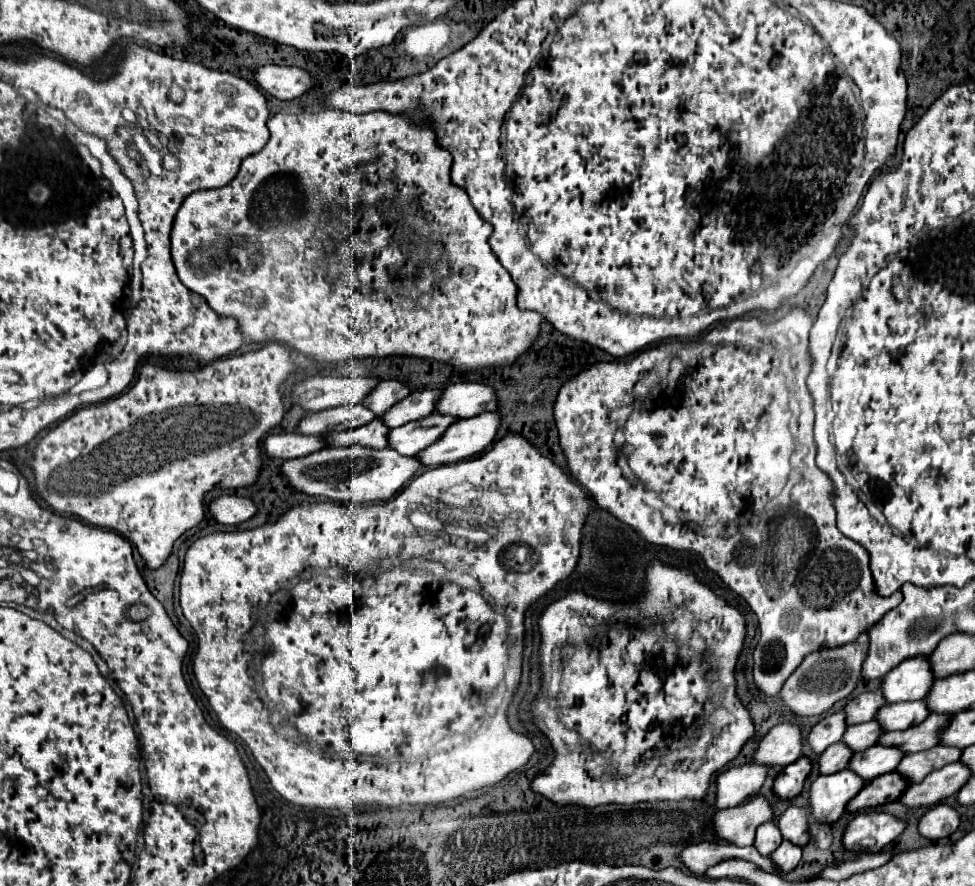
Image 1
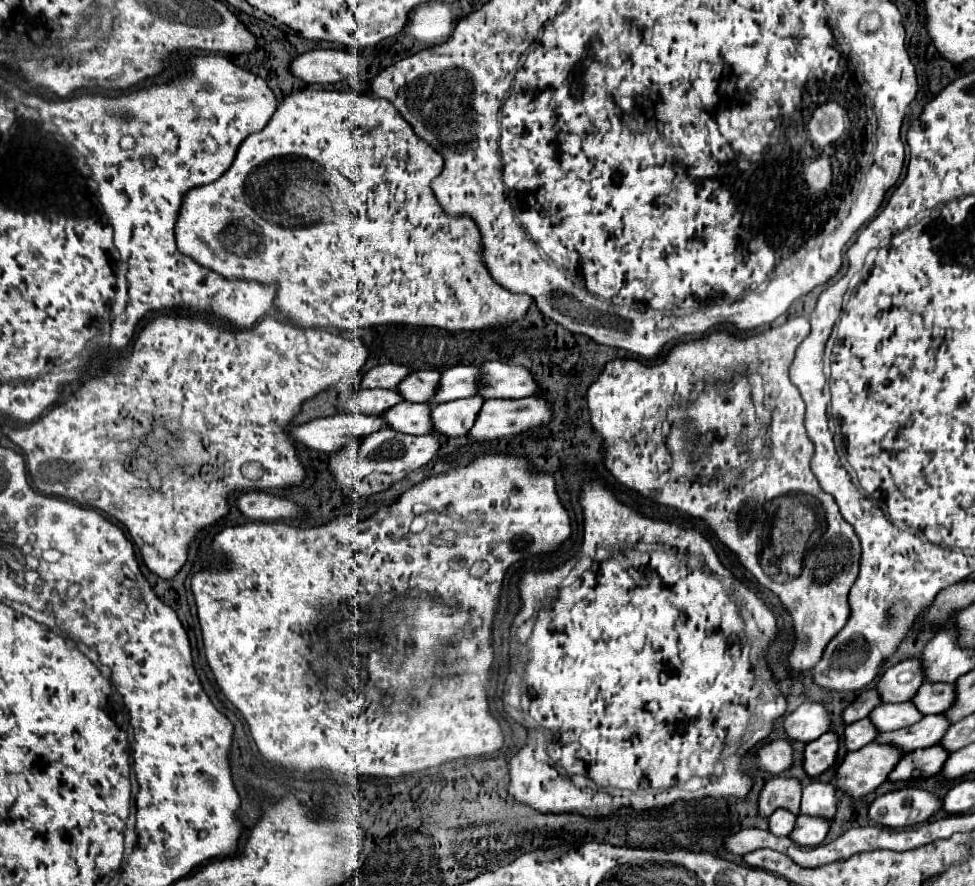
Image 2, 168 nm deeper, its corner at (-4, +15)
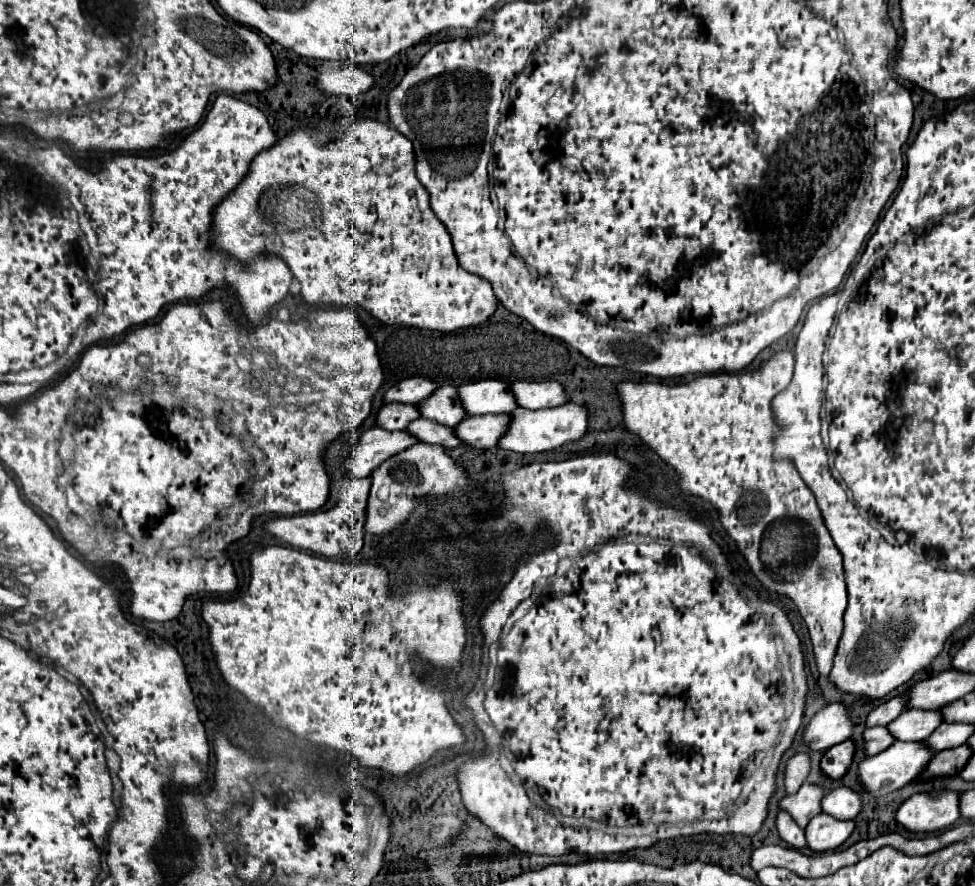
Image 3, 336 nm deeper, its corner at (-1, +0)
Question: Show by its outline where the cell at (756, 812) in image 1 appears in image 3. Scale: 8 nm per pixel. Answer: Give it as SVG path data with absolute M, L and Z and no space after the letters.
M803 784L799 788L799 792L789 794L785 798L779 800L779 810L781 812L789 812L789 816L797 822L799 828L805 828L807 822L821 812L819 808L819 800L823 796L823 788L821 786L813 786L813 784Z

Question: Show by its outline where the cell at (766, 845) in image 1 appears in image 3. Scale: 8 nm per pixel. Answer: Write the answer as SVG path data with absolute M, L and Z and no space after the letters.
M779 812L777 816L777 834L791 848L805 848L805 832L793 820L789 820L787 812Z

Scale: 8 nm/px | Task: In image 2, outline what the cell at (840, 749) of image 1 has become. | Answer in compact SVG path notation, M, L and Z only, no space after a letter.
M868 717L860 719L846 727L846 749L856 751L856 749L872 743L878 735L880 735L880 731L872 725L872 721Z

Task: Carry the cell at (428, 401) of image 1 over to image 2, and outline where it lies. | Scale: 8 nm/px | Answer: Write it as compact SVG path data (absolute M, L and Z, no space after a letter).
M456 365L442 373L438 391L432 399L432 403L444 403L444 401L456 401L466 399L472 395L478 395L482 383L480 383L480 367L472 365Z

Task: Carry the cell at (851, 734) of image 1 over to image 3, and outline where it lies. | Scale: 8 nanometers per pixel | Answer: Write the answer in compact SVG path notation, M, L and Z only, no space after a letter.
M905 710L891 724L887 724L889 734L901 742L919 742L929 736L941 724L941 714L937 710Z

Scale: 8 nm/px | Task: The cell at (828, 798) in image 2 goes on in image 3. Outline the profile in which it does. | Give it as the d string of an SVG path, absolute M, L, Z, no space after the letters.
M839 786L821 798L821 810L837 820L853 820L861 810L861 800L851 788Z

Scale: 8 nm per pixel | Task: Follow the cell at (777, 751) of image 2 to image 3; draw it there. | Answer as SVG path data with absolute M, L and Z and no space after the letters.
M795 754L795 756L791 756L787 760L785 772L783 772L787 794L797 792L799 786L805 782L807 774L809 774L809 756L807 754Z

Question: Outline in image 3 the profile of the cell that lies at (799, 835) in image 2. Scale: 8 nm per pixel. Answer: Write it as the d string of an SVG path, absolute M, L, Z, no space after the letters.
M817 814L813 820L809 820L805 828L805 838L807 846L813 852L825 852L825 850L835 850L841 846L853 832L855 822L853 820L835 820L827 814Z

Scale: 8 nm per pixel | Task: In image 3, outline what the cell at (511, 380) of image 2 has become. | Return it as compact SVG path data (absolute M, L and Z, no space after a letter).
M517 380L509 384L517 406L539 410L539 408L553 408L565 404L565 392L561 392L561 384L557 382L525 382Z

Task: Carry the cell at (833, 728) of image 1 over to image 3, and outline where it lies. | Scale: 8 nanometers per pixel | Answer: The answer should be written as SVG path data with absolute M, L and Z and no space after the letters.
M895 696L883 704L879 704L877 708L873 708L867 716L865 726L873 728L873 726L887 726L891 720L895 720L901 712L905 710L905 696Z

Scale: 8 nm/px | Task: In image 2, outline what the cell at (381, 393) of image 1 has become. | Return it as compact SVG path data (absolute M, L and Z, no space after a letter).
M414 371L398 385L398 391L406 401L430 403L432 393L436 393L438 381L440 381L438 371Z

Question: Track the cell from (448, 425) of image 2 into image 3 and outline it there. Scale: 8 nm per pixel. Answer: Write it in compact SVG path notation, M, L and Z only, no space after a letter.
M507 414L467 416L453 430L455 430L455 436L463 444L485 450L485 448L493 448L497 444L497 440L503 436L503 432L507 428L507 422L509 422Z

